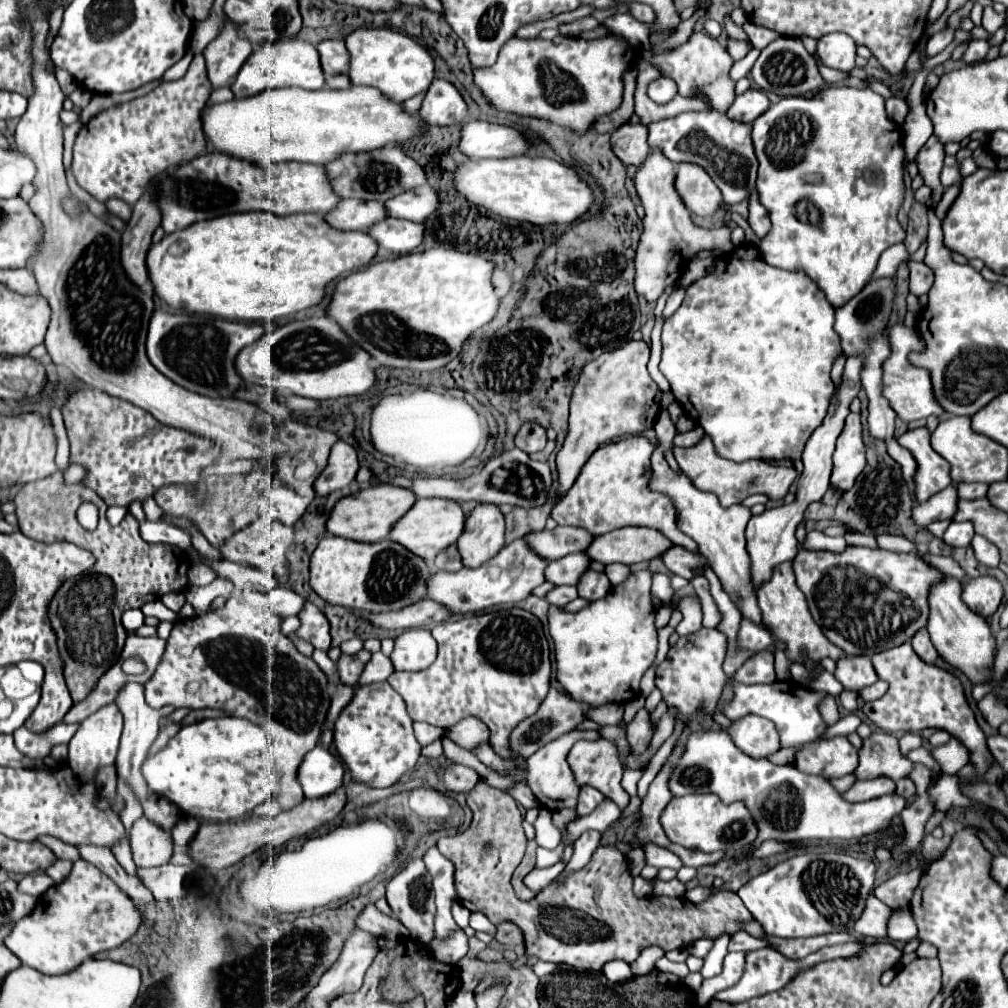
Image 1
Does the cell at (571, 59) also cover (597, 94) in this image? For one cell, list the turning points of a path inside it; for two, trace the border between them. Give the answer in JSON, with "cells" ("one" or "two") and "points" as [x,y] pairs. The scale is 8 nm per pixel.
{"cells":"one","points":[[585,73]]}

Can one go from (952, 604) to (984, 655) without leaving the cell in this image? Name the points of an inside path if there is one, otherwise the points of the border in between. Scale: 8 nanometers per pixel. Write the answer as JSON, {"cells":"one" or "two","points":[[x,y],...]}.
{"cells":"one","points":[[962,614],[971,632]]}

